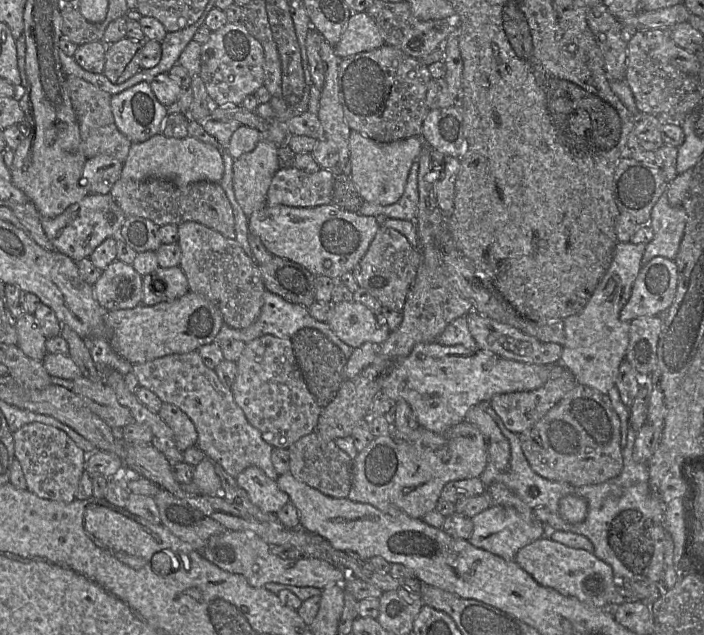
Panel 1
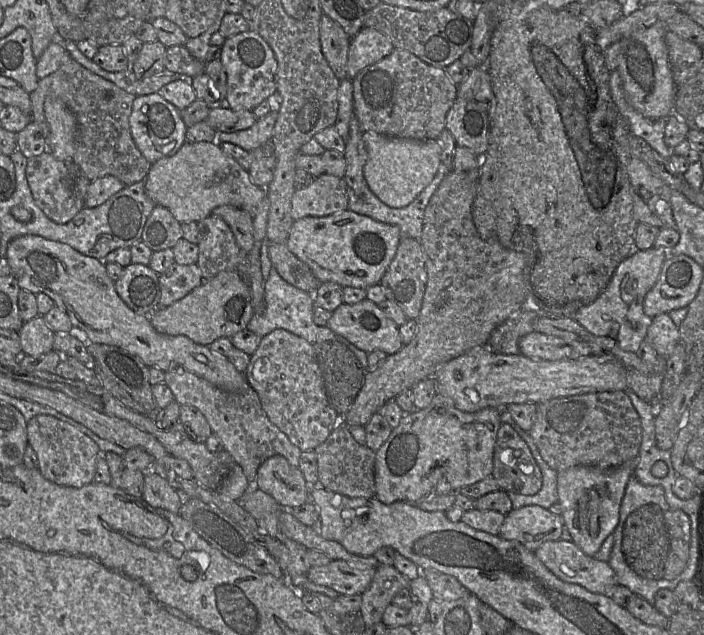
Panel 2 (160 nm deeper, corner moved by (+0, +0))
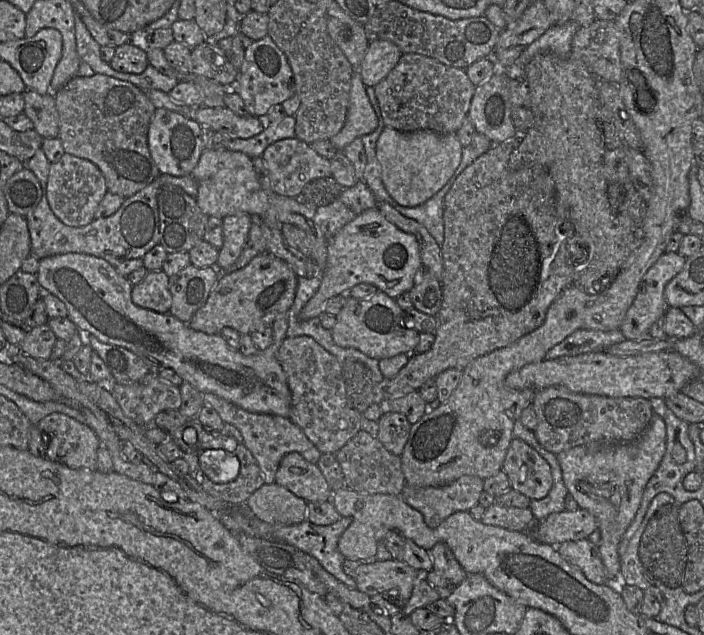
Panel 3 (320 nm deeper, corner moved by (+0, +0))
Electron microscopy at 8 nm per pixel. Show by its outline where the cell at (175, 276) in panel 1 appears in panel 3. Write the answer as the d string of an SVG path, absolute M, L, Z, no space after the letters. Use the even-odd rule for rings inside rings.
M189 264L169 277L172 304L169 313L188 324L207 301L220 271L216 267L196 267Z

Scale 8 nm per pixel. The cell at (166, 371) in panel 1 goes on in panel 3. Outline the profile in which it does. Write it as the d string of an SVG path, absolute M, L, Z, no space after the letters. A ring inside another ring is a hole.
M203 394L205 405L211 405L219 413L225 423L232 424L239 429L243 437L243 444L256 459L264 476L265 484L275 483L276 472L283 457L291 452L299 453L306 461L316 464L322 453L308 439L300 427L288 417L267 413L254 413L213 394Z

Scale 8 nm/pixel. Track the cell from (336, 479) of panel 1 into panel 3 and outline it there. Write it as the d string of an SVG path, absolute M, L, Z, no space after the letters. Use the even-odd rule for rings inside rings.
M361 429L335 454L341 466L346 488L363 494L401 496L406 486L400 456L389 452L383 444Z

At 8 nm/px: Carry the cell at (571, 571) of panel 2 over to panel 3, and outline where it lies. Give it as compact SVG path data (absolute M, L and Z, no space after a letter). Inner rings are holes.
M589 539L565 542L557 545L556 550L569 563L579 567L592 583L598 585L610 583L599 548L594 542Z

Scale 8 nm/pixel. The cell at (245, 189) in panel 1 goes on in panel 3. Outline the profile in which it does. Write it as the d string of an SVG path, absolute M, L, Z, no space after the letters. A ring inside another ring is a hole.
M82 253L45 257L39 260L36 276L43 292L52 293L65 304L68 318L85 336L94 335L101 342L125 347L144 359L155 371L172 368L184 381L202 393L213 393L249 412L288 417L291 392L286 374L277 360L277 350L287 337L287 316L277 318L270 326L273 329L273 343L269 348L256 355L245 356L239 350L231 348L221 334L206 334L194 330L170 313L159 313L135 305L131 299L133 285L102 258Z

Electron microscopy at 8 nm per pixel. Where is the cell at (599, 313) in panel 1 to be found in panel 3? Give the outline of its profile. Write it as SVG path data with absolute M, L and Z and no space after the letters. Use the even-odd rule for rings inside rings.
M664 253L644 275L639 291L628 309L625 318L619 328L626 340L642 341L649 338L652 325L659 320L669 309L665 299L667 284L683 269L686 258L678 253Z

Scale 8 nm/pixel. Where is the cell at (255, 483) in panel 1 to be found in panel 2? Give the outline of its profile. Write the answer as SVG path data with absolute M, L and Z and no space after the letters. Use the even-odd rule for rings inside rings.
M274 455L259 466L255 486L288 510L310 501L310 490L319 485L308 484L298 466L292 466L281 455Z

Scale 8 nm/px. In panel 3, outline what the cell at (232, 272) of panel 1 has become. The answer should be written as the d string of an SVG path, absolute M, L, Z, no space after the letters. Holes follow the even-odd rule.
M249 214L228 215L222 219L223 245L219 249L215 264L220 273L237 261L246 244L254 219L259 219L260 222L260 218L253 218Z

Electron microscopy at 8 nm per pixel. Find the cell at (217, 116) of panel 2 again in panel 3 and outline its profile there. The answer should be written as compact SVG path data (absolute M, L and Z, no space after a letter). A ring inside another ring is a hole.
M225 107L196 108L192 118L213 132L227 134L231 139L247 139L261 133L265 121L253 115L238 115Z

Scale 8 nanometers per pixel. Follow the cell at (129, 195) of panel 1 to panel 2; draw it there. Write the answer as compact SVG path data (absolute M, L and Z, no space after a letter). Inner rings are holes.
M230 205L215 208L211 215L222 218L229 225L241 250L246 253L252 250L255 242L252 215Z

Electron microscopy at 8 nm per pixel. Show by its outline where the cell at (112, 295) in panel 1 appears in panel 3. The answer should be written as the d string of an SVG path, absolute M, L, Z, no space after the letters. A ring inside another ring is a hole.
M162 270L148 271L145 278L132 287L131 299L139 307L169 313L172 304L169 276Z

